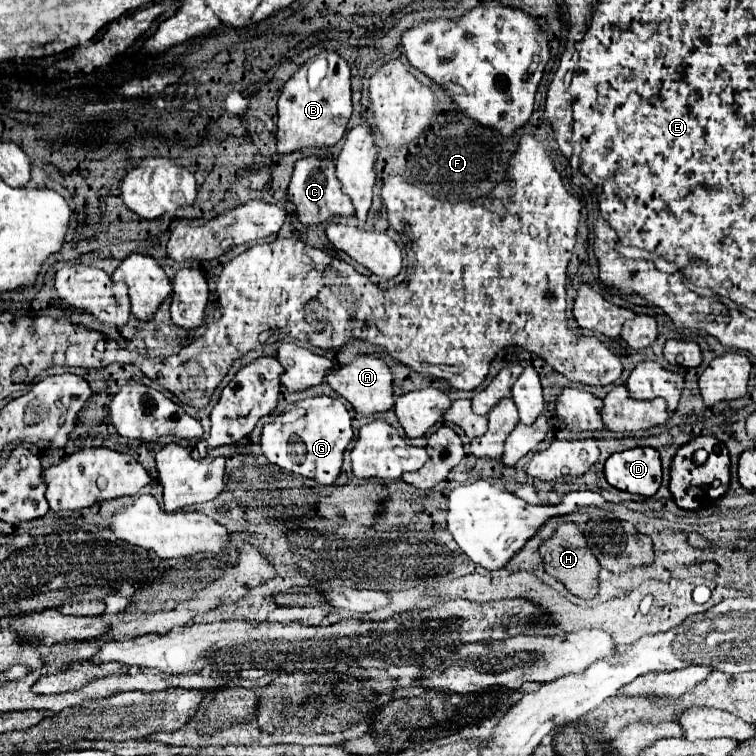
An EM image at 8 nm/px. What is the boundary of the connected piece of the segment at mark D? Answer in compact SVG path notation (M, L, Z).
M634 447L614 453L604 465L604 475L616 489L652 497L662 481L660 453L652 447Z

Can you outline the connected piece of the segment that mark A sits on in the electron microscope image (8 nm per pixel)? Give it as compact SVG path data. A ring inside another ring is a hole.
M376 353L356 355L348 365L344 365L340 369L332 369L328 373L326 381L338 395L342 395L362 415L374 415L380 411L388 411L394 405L392 371L386 365L384 355L376 355Z

